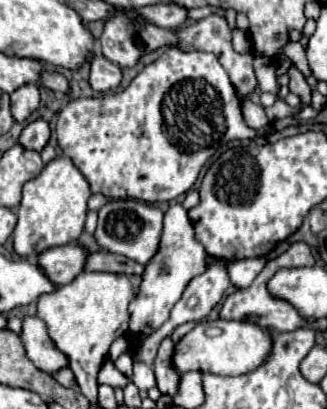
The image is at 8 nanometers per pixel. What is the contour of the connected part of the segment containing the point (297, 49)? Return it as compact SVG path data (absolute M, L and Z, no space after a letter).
M289 40L289 42L283 46L283 52L285 52L286 57L295 62L297 69L305 74L305 76L311 76L305 50L302 45L299 44L299 42L293 42L293 40Z

